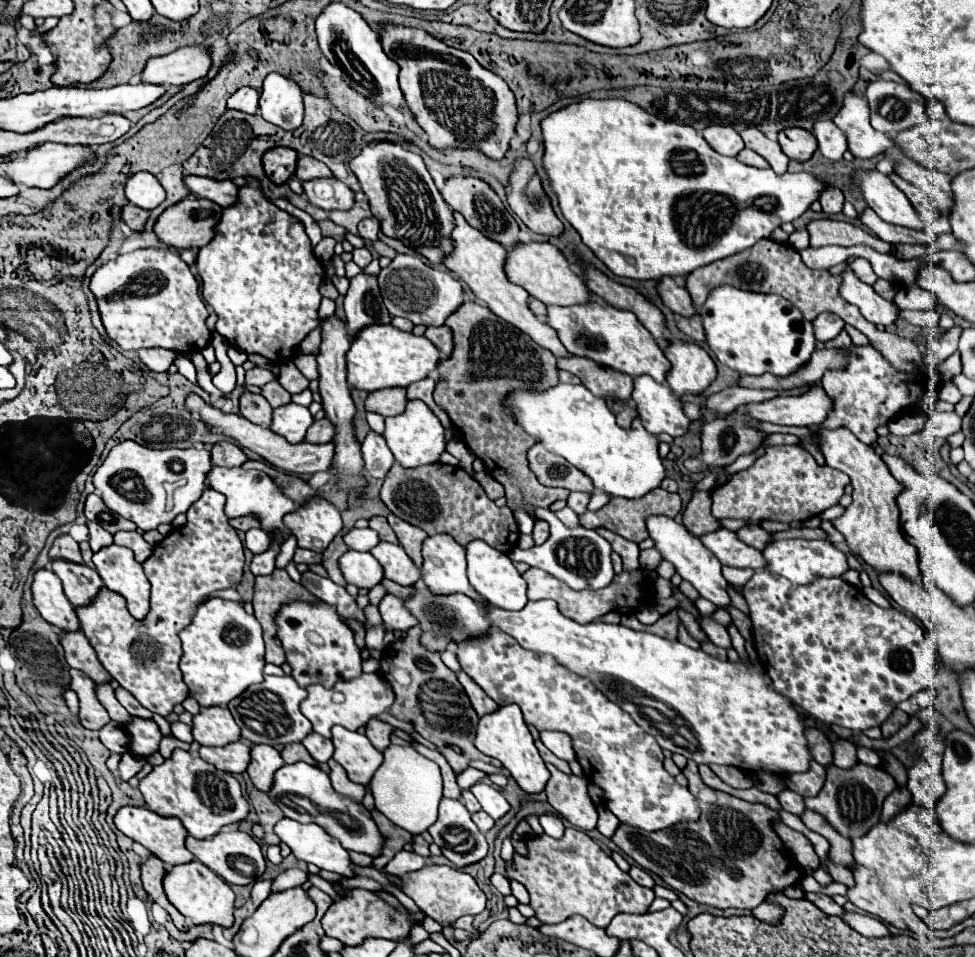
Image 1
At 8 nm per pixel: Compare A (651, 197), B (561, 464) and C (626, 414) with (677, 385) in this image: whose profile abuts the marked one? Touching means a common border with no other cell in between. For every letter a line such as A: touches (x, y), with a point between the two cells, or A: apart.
A: apart
B: apart
C: apart

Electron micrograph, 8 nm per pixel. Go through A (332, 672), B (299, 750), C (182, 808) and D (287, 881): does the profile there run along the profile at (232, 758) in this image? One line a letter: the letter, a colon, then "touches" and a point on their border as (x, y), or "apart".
A: apart
B: apart
C: touches (214, 766)
D: apart

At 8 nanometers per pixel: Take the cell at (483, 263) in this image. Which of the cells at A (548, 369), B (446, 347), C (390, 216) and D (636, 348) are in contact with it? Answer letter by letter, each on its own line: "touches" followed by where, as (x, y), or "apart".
A: touches (517, 328)
B: apart
C: touches (449, 238)
D: touches (557, 338)

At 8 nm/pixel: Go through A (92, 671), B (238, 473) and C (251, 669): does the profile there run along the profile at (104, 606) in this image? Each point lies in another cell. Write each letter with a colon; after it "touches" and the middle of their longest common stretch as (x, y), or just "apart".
A: touches (96, 654)
B: touches (224, 499)
C: touches (182, 648)

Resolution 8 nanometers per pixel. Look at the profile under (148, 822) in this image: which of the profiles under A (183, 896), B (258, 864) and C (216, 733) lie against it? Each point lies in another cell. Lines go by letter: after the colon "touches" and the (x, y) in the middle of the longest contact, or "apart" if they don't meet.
A: touches (181, 863)
B: touches (187, 848)
C: apart

